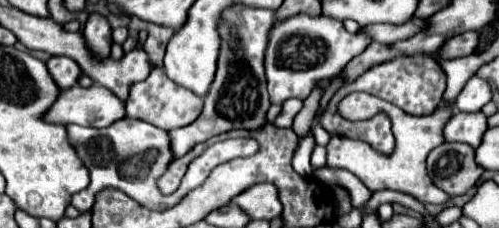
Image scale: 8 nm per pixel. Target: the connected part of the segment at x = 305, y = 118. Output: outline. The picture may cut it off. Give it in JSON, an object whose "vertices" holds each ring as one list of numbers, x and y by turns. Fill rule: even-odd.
{"vertices":[[325,87,313,89,311,95,305,99,303,109,297,113,297,117,295,117,295,121,293,121,293,131,295,131,299,137,305,137,305,135,309,133,311,123,313,123,313,119,315,119,315,113,317,113,317,109,319,109,319,101,321,101,323,93,325,93]]}

